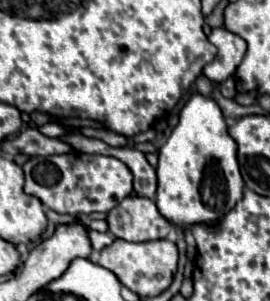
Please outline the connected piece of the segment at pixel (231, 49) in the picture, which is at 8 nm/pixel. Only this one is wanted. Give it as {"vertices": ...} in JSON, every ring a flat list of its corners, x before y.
{"vertices":[[226,28,212,30,212,34,208,38,218,48,218,54,204,68,204,76,208,76,214,82,224,82,236,74,236,68,240,66,248,46,240,36,228,32]]}

